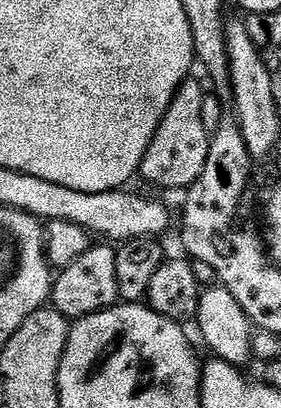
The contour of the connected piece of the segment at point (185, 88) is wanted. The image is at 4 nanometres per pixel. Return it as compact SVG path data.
M189 80L178 88L174 100L170 100L170 108L166 108L166 116L162 116L162 124L158 124L158 132L154 132L154 140L150 148L146 148L146 156L138 171L139 177L145 178L152 186L161 186L164 190L187 191L202 176L206 168L206 156L210 132L206 124L202 124L202 104L206 91L195 80Z

